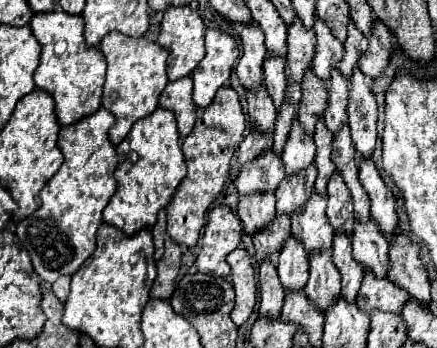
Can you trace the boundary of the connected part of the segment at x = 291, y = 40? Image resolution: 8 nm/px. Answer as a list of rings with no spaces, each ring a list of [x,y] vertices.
[[[294,17],[294,21],[288,25],[288,37],[286,37],[286,45],[288,45],[288,55],[286,55],[286,77],[290,81],[302,81],[304,71],[310,67],[312,57],[314,57],[314,43],[316,43],[316,35],[312,29],[306,29],[302,25],[300,19]]]

